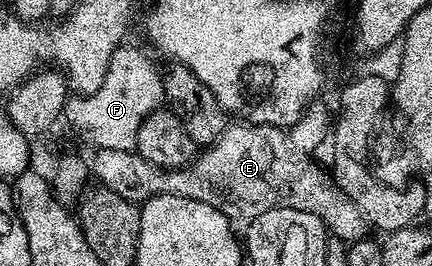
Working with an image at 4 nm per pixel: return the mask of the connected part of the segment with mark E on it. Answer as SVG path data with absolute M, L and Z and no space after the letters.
M235 122L228 125L226 131L214 144L208 145L195 161L185 168L178 169L160 169L133 150L127 152L87 146L84 147L84 151L80 151L79 157L88 173L93 178L95 176L102 187L110 189L112 195L119 196L131 204L141 204L149 197L158 195L193 198L194 201L204 202L215 209L220 209L228 220L232 222L239 220L241 224L253 221L273 208L291 207L317 214L334 237L336 235L351 244L364 239L368 235L369 225L362 211L355 205L350 195L336 186L330 175L325 176L324 167L313 161L308 153L300 151L295 144L292 148L287 148L289 138L290 135L282 128L271 127L268 124Z

